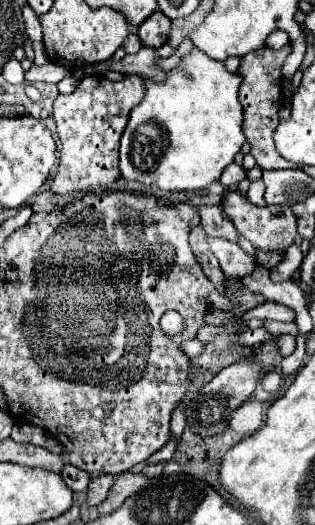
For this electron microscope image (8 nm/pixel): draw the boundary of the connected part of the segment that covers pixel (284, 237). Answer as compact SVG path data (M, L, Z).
M236 190L228 192L224 198L224 210L232 224L236 226L238 234L244 236L246 240L252 242L254 248L264 250L264 252L274 252L274 250L286 250L294 238L296 238L296 218L288 206L272 204L272 206L254 206L244 194L238 194Z

